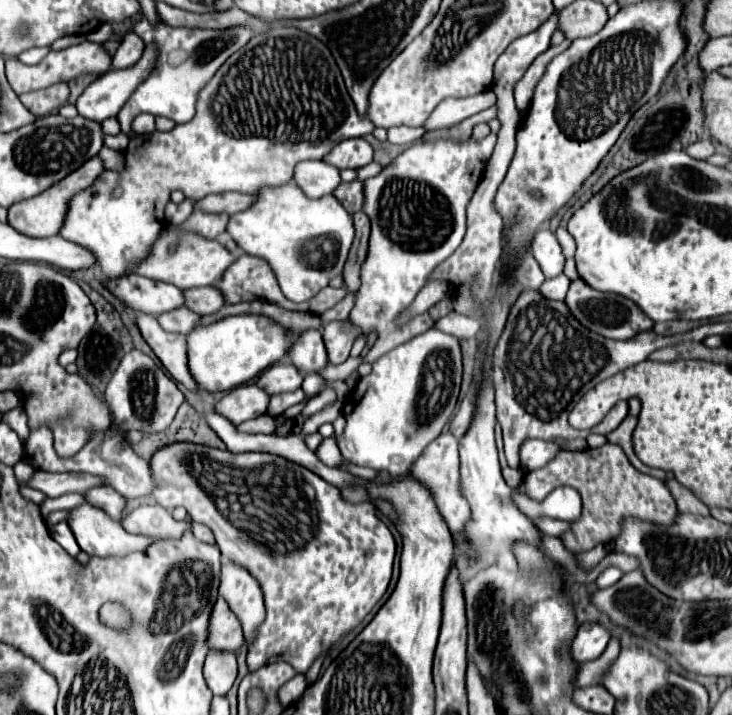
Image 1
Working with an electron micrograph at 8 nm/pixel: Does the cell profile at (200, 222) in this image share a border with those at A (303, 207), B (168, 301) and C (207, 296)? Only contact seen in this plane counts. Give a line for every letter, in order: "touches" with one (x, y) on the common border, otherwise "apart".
A: touches (226, 225)
B: apart
C: apart

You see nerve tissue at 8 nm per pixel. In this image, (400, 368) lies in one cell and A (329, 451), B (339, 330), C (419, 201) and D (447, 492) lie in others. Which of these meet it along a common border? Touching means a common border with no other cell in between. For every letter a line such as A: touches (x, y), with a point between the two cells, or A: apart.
A: touches (340, 450)
B: apart
C: touches (401, 343)
D: touches (424, 450)

